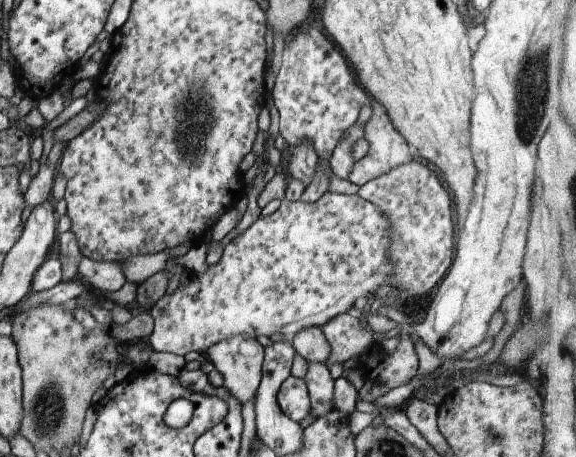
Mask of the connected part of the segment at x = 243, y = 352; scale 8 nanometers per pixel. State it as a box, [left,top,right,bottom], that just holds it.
[205,335,264,405]

